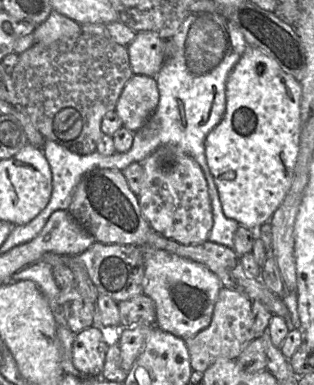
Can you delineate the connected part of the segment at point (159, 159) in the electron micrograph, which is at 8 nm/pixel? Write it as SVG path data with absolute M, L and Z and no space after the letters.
M172 144L158 147L140 163L144 169L144 183L138 201L148 224L164 237L182 245L208 240L213 211L207 180L200 165Z

